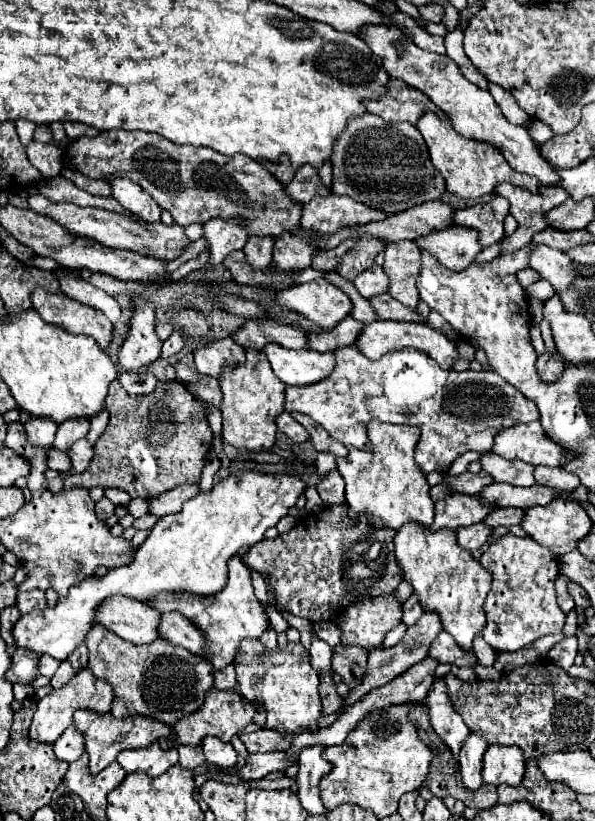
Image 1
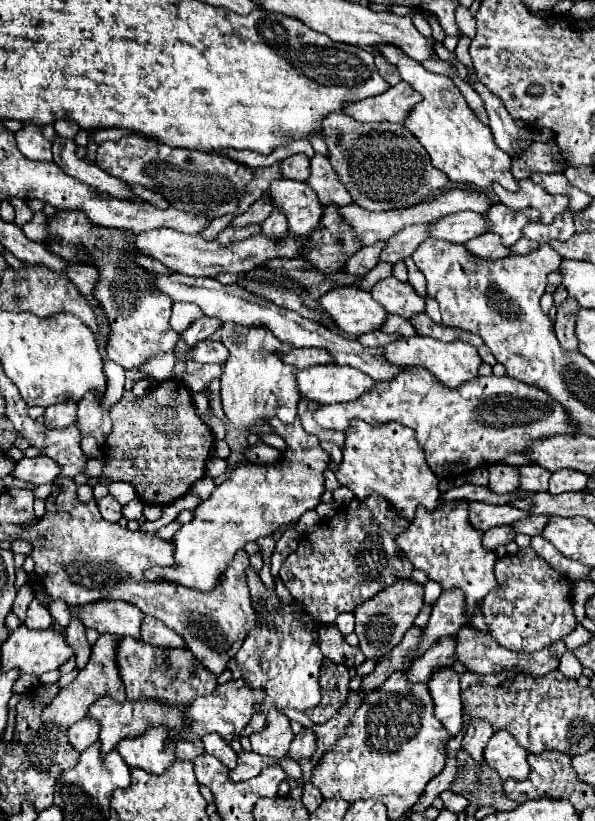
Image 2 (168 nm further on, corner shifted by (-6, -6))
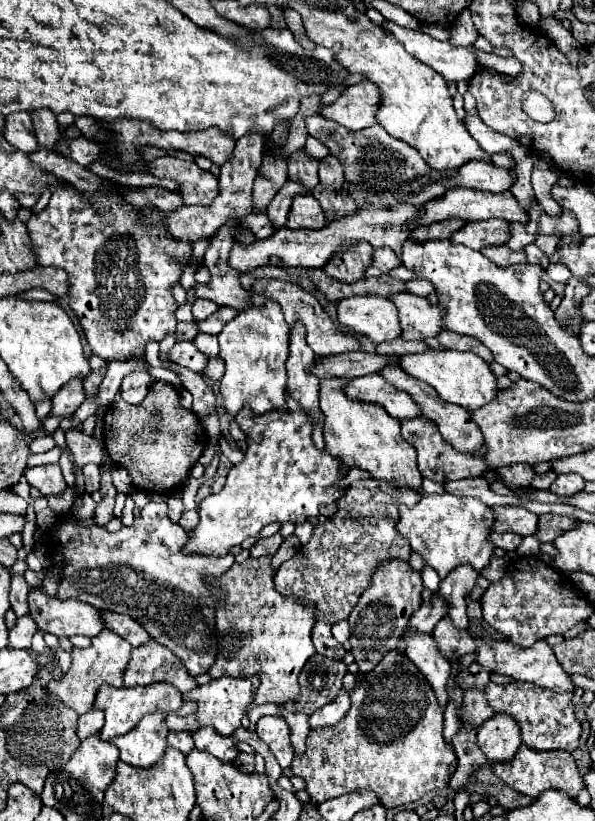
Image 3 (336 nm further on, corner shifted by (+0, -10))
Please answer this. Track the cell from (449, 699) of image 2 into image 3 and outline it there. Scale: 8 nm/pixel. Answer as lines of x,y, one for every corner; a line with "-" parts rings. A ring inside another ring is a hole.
408,629
402,641
404,641
404,653
410,657
410,661
414,661
414,665
418,665
418,669
430,681
440,705
446,707
448,705
446,681
450,677
450,663
440,653
434,637
428,633

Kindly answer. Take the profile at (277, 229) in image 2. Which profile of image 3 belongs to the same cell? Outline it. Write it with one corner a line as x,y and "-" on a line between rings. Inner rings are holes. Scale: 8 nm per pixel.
286,181
286,185
276,193
276,197
270,201
270,205
266,207
266,213
270,217
270,221
276,225
276,227
282,227
286,225
286,219
288,219
288,211
290,211
290,205
292,205
292,199
296,195
302,195
302,193
310,193
302,183
298,181

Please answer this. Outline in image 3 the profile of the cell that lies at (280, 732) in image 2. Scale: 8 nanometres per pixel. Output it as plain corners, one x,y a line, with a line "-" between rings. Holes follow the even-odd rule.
270,715
270,717
260,717
256,723
256,733
262,741
268,743
272,753
276,755
278,763
282,769
292,765
294,759
294,747
290,741
290,727
280,715

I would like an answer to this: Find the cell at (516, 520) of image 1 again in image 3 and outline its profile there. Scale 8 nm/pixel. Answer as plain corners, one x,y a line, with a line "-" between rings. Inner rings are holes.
542,515
538,521
538,533
536,537
540,541
554,541
560,533
574,529
578,521
574,517
566,517
566,515

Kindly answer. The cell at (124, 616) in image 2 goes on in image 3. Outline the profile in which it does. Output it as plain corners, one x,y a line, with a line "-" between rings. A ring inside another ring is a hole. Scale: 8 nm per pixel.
32,589
28,593
28,607
38,629
56,637
94,637
104,629
98,609
74,599
62,601
50,597
44,589

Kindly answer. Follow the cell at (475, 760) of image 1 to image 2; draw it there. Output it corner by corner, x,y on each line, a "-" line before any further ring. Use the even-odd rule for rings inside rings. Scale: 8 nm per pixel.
472,721
468,725
468,731
464,733
464,739
462,739
462,749
466,753
470,753
470,757
474,759
476,765
484,763
484,749
486,749
488,741
492,739
492,735
494,735
494,731
488,725
488,721

